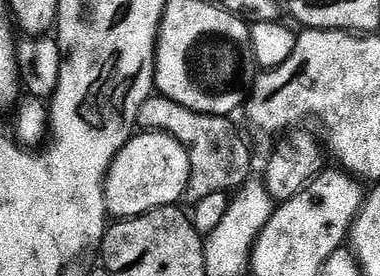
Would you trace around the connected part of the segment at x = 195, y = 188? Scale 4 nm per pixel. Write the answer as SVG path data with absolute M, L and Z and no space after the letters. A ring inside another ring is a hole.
M154 95L139 107L138 126L145 131L168 133L189 152L189 186L184 200L195 203L226 191L237 191L250 180L249 149L245 141L233 130L229 117L212 117L191 111L171 99Z

